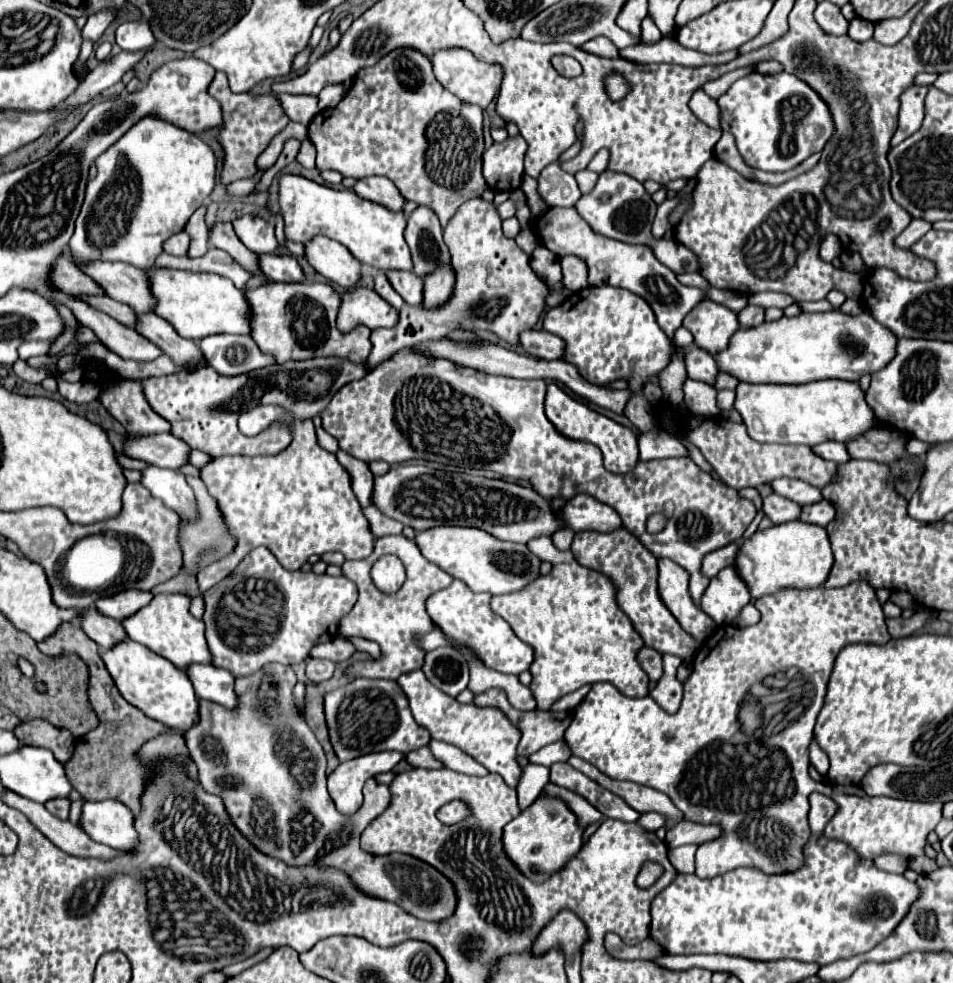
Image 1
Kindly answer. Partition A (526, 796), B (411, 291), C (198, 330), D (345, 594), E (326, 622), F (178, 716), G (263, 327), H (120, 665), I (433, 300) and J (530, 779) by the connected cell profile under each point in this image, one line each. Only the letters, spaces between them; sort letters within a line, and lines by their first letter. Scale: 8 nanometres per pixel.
A J
B
C
D E
F H
G
I

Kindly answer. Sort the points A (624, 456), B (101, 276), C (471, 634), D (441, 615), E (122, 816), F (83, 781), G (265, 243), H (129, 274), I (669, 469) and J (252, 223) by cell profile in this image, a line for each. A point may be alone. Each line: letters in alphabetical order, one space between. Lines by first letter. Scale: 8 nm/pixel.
A
B H
C D
E
F
G J
I

